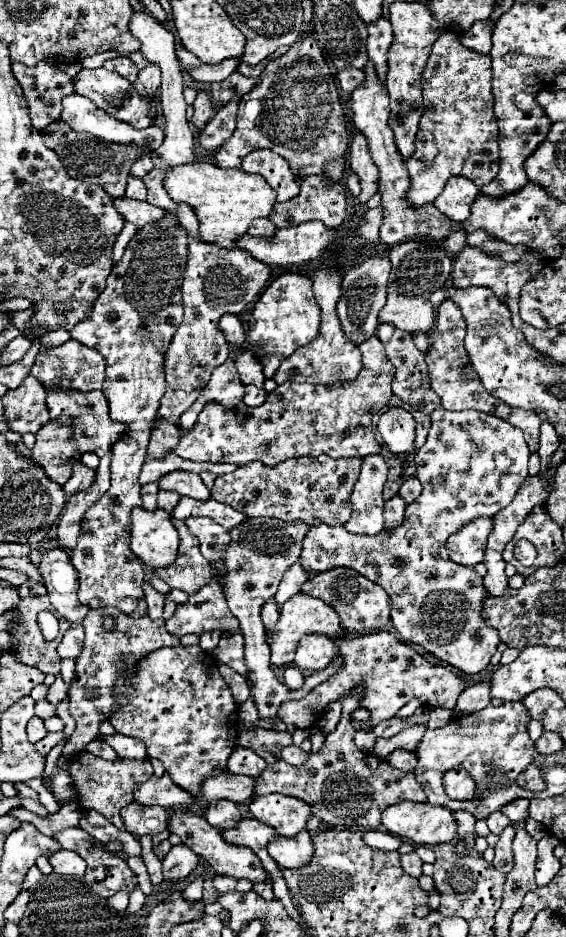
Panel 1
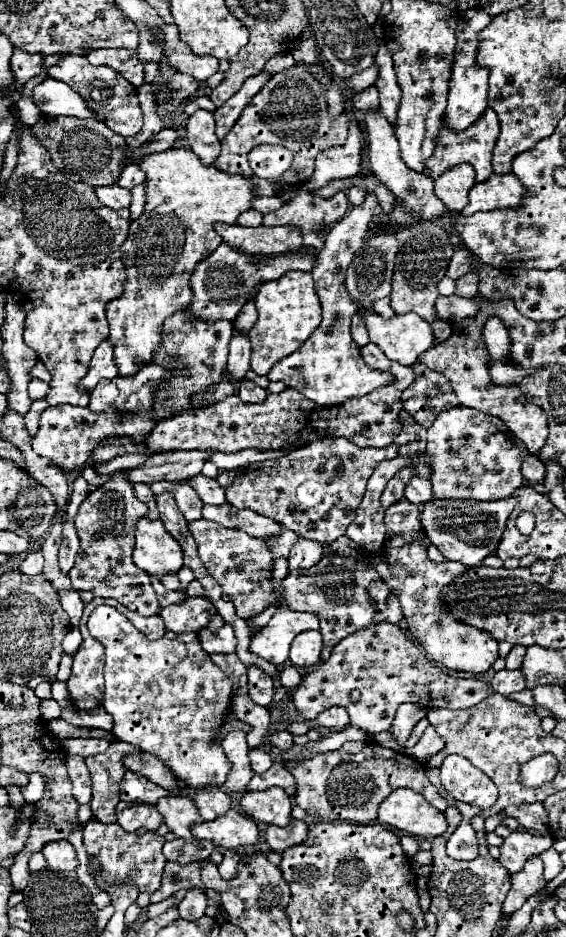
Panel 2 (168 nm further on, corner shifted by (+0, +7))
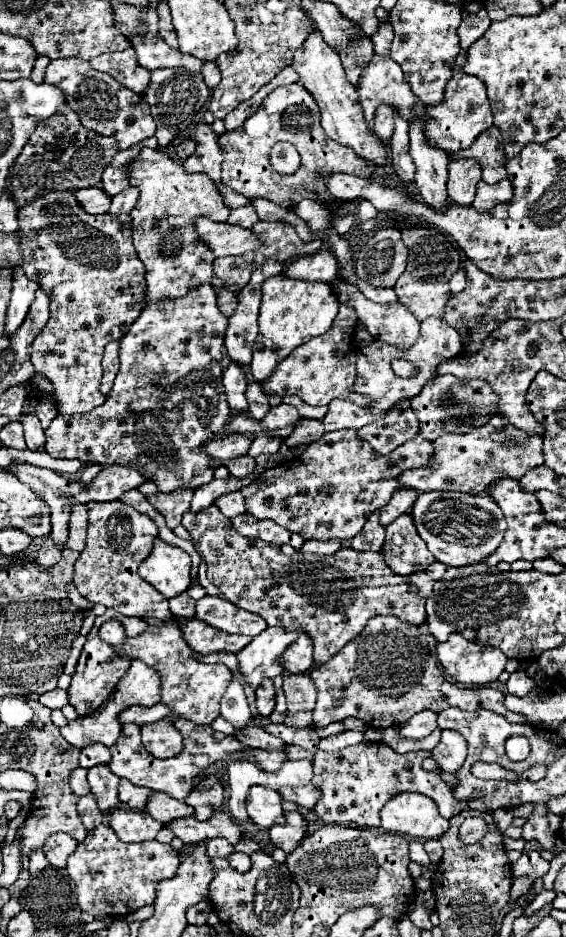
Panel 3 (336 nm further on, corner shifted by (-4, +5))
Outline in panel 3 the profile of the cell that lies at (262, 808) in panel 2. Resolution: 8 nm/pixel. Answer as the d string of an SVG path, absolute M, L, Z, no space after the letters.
M253 786L249 790L249 800L247 800L249 818L261 828L271 828L273 824L283 824L285 816L283 816L281 800L283 800L281 794L275 790Z

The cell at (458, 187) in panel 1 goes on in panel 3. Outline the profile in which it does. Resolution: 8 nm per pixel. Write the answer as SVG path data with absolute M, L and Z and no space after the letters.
M459 158L449 162L449 180L447 180L449 200L455 204L469 206L475 198L479 180L481 180L481 166L477 160Z

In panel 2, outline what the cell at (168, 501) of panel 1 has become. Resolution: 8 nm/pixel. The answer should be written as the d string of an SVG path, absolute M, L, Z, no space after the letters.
M153 482L151 490L155 494L171 492L173 498L177 500L177 506L183 512L183 516L185 516L187 522L201 518L201 506L203 506L203 502L201 502L201 498L197 496L197 492L187 482Z

